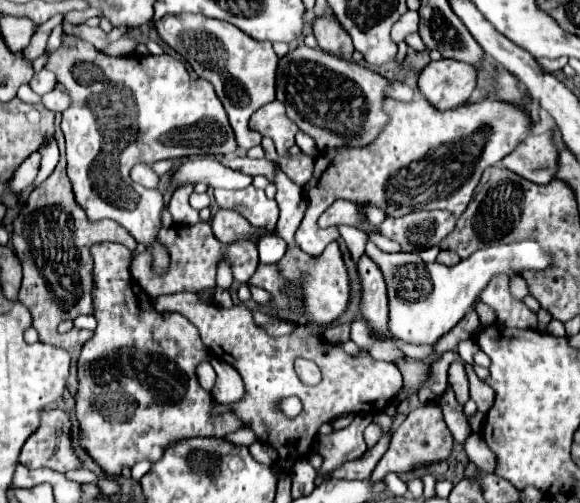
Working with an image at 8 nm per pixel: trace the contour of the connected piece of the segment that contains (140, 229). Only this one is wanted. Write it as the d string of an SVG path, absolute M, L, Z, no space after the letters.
M79 42L77 46L61 46L57 48L55 52L49 54L49 60L45 64L45 70L51 70L55 72L57 76L57 82L61 82L61 86L67 90L67 94L71 96L71 106L63 112L63 122L61 122L61 130L65 134L65 142L67 142L67 176L73 184L73 192L77 196L77 202L81 204L81 208L87 212L87 218L91 222L99 222L99 220L115 220L119 222L139 244L143 244L149 252L151 252L151 270L153 274L157 276L163 276L167 270L169 270L169 252L163 244L157 242L159 238L159 230L161 230L161 212L165 208L163 204L163 196L161 192L157 190L149 190L149 188L139 188L133 184L131 176L129 176L129 170L131 166L135 164L135 160L165 160L169 156L175 156L175 158L185 158L185 156L205 156L205 154L213 154L213 156L225 156L225 154L231 154L235 152L235 138L233 138L233 130L227 122L227 114L223 110L223 104L219 102L213 86L207 82L207 80L191 80L187 68L175 60L173 56L169 54L161 54L161 56L143 56L143 54L129 54L129 56L105 56L101 54L93 44L89 42Z

